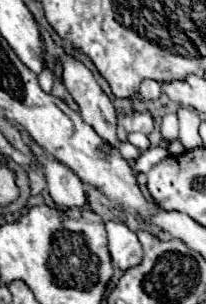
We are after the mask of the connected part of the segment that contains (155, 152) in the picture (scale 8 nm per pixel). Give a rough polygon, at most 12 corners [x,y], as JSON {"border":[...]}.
{"border":[[150,147],[134,163],[134,173],[148,173],[150,167],[170,157],[162,147]]}

